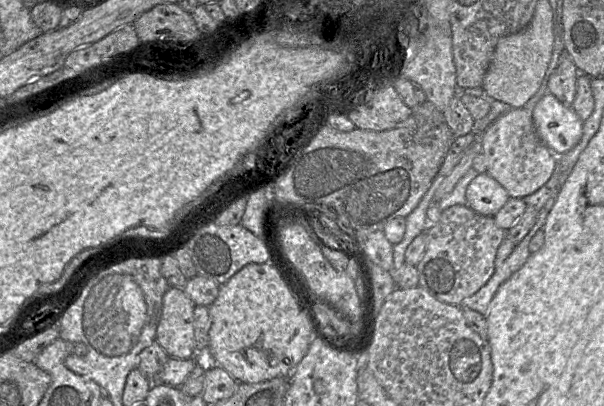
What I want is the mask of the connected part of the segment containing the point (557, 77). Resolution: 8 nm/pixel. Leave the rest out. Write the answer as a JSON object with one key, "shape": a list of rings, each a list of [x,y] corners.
{"shape":[[[563,50],[558,59],[558,66],[549,78],[548,91],[565,106],[572,106],[579,74],[572,57]]]}

